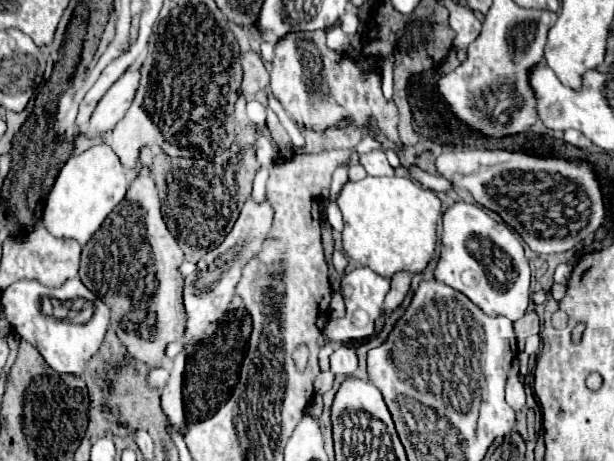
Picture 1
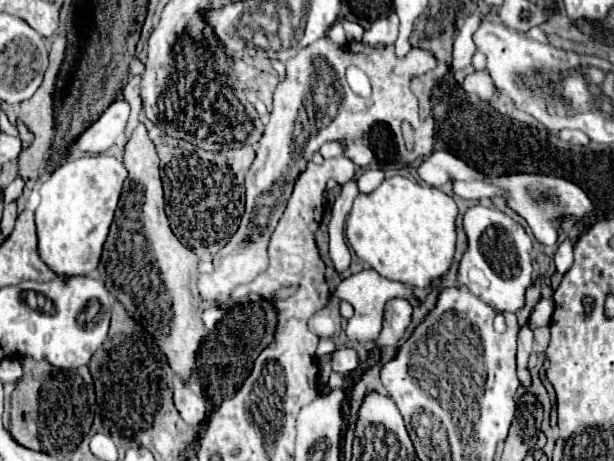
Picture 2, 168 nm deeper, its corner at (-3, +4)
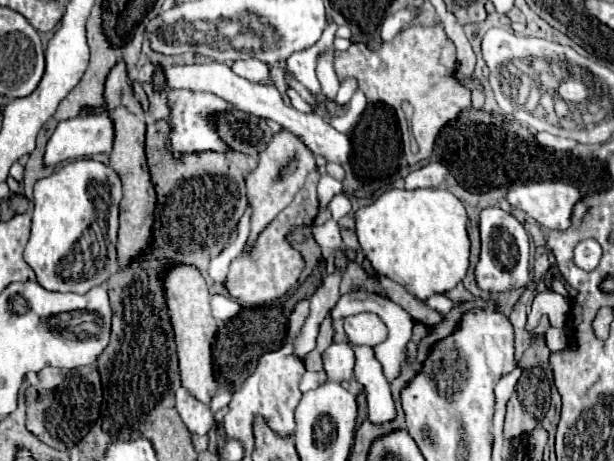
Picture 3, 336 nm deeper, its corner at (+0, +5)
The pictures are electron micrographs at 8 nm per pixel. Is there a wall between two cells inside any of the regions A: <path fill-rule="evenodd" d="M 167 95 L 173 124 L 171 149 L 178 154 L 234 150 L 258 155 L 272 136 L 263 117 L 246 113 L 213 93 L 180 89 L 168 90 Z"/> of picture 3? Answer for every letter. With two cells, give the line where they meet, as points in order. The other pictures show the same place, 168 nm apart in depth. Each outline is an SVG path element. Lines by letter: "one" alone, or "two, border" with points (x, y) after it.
A: two, border (233, 107), (222, 111), (215, 111), (210, 116), (210, 122), (215, 132), (229, 149)

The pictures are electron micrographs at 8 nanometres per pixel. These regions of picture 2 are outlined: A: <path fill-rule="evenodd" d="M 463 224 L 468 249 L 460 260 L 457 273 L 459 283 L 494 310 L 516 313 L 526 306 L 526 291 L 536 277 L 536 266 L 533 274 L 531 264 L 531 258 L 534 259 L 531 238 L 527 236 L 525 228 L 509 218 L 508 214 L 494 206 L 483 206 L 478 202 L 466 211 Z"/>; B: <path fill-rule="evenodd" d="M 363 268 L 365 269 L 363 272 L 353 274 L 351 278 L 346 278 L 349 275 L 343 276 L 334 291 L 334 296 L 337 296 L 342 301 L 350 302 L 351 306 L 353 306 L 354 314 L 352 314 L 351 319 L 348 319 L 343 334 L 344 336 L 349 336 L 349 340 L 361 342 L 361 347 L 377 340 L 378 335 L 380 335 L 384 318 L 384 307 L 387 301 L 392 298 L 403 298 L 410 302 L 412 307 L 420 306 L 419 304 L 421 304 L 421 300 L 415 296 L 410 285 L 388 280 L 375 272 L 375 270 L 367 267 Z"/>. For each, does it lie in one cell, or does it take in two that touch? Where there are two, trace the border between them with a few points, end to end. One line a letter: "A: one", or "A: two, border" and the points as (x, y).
A: one
B: one

